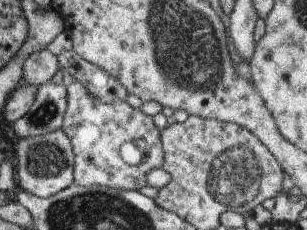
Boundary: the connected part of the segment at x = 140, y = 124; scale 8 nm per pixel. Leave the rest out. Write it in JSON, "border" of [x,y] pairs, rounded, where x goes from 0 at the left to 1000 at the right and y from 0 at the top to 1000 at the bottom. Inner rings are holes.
{"border":[[[251,352],[215,374],[215,465],[195,557],[221,596],[241,670],[235,730],[238,800],[267,813],[313,804],[368,813],[397,830],[446,830],[476,800],[476,757],[492,735],[528,722],[534,661],[521,622],[521,565],[505,557],[495,513],[456,470],[430,470],[401,439],[322,448],[300,430],[274,374]],[[443,609],[469,609],[479,670],[466,670],[456,704],[427,722],[388,674],[388,643],[414,617],[440,626]]]}

